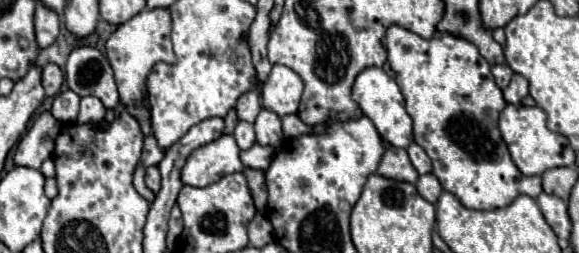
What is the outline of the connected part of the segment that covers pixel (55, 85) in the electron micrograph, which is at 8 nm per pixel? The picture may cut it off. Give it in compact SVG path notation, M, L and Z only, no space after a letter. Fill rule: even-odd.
M47 64L45 68L43 68L43 88L45 88L45 94L47 96L55 96L59 90L61 90L61 86L63 86L63 72L61 72L61 68L57 66L57 64Z

